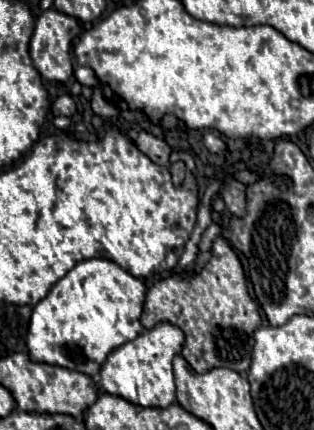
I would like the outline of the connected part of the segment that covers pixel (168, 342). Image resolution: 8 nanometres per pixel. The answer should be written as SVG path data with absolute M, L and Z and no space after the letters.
M160 322L144 330L134 340L114 348L100 368L100 386L112 396L120 396L138 406L166 408L176 402L176 386L172 374L172 358L182 350L184 334L176 324Z

